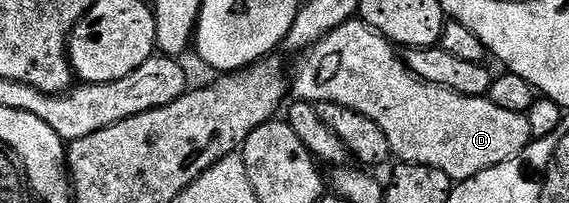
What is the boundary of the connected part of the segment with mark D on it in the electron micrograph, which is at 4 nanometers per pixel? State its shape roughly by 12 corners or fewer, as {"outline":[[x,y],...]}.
{"outline":[[348,19],[291,95],[371,117],[402,163],[467,181],[528,147],[528,114],[423,81]]}

